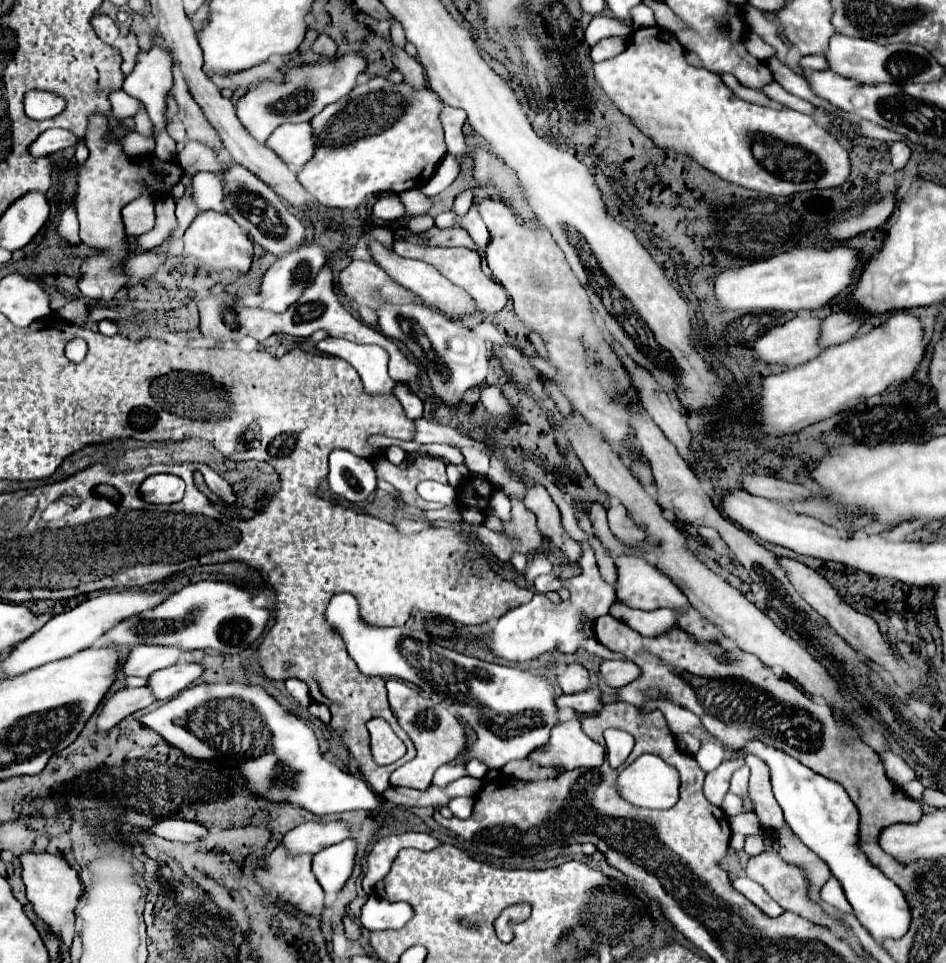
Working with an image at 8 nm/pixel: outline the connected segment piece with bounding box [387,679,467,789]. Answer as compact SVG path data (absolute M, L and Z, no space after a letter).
M389 679L387 681L387 691L389 691L389 703L391 711L395 713L399 725L403 731L413 739L417 747L417 757L403 767L399 767L391 775L391 785L395 787L411 787L411 789L427 789L431 785L433 773L449 761L455 761L467 747L465 743L465 725L461 719L451 715L449 711L435 711L435 705L431 703L429 697L425 697L419 689L413 685L407 685L405 681L399 679Z

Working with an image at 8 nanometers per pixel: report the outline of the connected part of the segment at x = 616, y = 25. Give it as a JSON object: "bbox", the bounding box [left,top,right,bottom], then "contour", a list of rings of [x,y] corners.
{"bbox":[585,15,631,45],"contour":[[[595,15],[587,27],[585,39],[589,45],[595,45],[597,41],[601,41],[605,37],[613,37],[613,35],[629,37],[629,33],[631,33],[631,27],[627,23],[621,23],[619,19],[605,17],[605,15]]]}

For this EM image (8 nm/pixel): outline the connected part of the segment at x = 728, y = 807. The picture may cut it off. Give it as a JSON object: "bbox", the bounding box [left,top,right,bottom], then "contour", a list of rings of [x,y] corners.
{"bbox":[721,795,743,817],"contour":[[[726,795],[721,803],[721,809],[727,813],[727,817],[735,817],[743,813],[743,801],[736,795]]]}

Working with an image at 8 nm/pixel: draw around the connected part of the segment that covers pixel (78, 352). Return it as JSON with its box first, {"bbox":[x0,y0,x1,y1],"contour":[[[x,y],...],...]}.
{"bbox":[65,339,87,361],"contour":[[[73,339],[73,341],[69,341],[67,347],[65,347],[65,355],[67,355],[71,361],[83,361],[85,351],[87,351],[87,345],[85,345],[83,339]]]}

